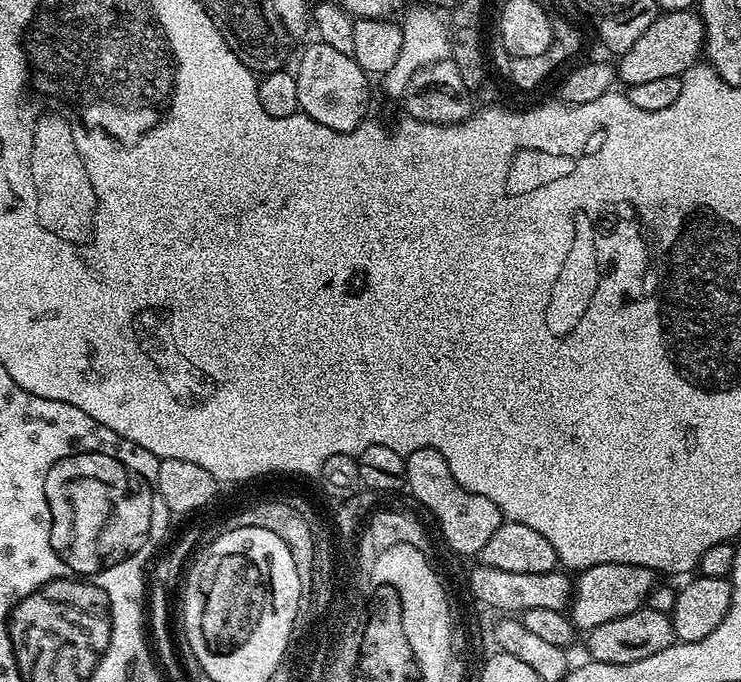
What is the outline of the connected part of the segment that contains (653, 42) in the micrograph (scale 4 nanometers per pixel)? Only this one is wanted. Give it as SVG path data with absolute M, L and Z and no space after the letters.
M695 11L664 12L654 23L618 57L618 80L627 86L638 82L650 82L657 78L683 76L684 72L701 59L704 46L704 24Z

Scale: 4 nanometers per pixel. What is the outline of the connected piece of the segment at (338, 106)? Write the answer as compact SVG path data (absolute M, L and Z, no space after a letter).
M313 42L300 56L300 65L294 68L298 82L298 102L303 115L330 126L330 130L349 132L363 124L368 112L369 73L358 66L352 56L341 54L331 46Z

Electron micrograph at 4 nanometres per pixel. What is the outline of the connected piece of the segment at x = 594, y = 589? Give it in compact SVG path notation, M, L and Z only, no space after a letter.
M630 563L595 564L577 575L570 605L570 618L579 631L592 631L604 622L612 622L615 618L637 612L647 603L647 598L657 582L657 573L652 568Z

